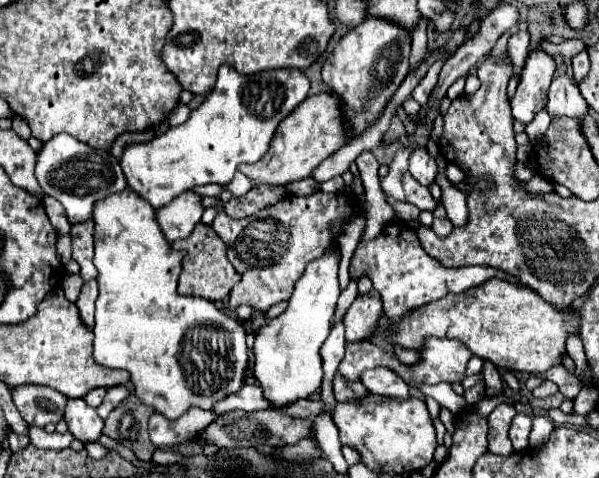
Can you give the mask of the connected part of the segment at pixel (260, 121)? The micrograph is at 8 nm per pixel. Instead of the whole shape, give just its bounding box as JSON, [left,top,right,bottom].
[121,64,309,208]

